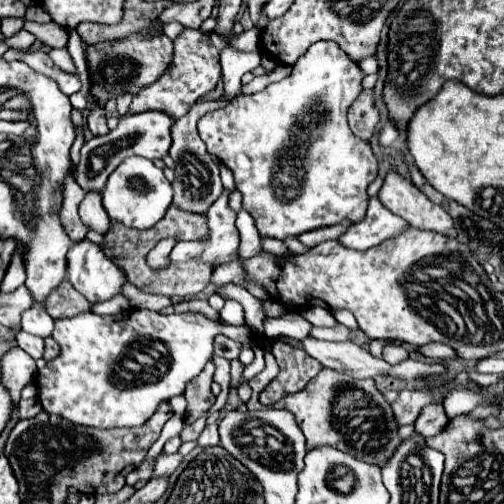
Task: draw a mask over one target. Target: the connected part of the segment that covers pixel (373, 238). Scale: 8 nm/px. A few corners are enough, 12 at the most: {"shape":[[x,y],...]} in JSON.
{"shape":[[370,198],[366,216],[338,242],[368,250],[408,224]]}

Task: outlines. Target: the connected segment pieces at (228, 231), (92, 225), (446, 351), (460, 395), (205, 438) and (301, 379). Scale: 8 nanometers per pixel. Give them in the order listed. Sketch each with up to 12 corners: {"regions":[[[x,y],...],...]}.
{"regions":[[[228,190],[210,206],[206,242],[178,242],[174,262],[238,258]],[[86,192],[80,218],[86,228],[104,234],[110,218],[100,192]],[[444,344],[416,348],[422,356],[434,360],[456,358],[456,352]],[[454,390],[444,400],[448,418],[468,414],[484,394]],[[218,424],[204,428],[200,446],[218,444]],[[280,340],[272,354],[280,374],[260,394],[264,406],[282,400],[324,368]]]}

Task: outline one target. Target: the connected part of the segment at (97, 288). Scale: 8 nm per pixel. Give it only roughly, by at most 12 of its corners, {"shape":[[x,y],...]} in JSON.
{"shape":[[98,244],[68,252],[68,282],[92,304],[122,294],[126,276]]}

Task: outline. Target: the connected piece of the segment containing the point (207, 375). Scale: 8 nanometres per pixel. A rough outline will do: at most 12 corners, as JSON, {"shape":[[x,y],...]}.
{"shape":[[214,362],[186,384],[186,424],[214,404],[210,392]]}

